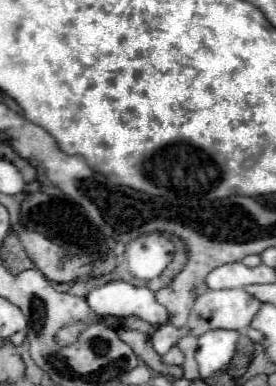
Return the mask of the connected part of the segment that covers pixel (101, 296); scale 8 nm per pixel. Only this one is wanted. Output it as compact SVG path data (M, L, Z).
M110 281L102 287L96 287L88 293L86 301L98 317L136 315L156 327L164 325L168 319L166 307L156 301L156 293L152 289L134 287L126 281Z

